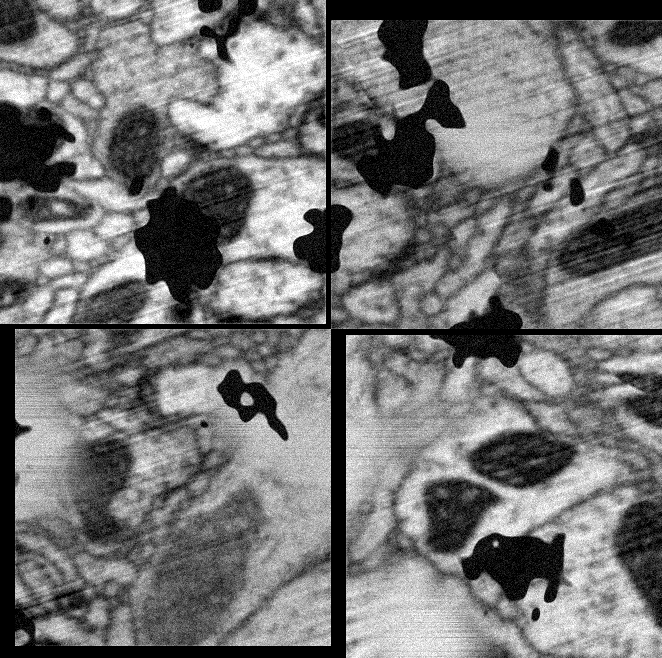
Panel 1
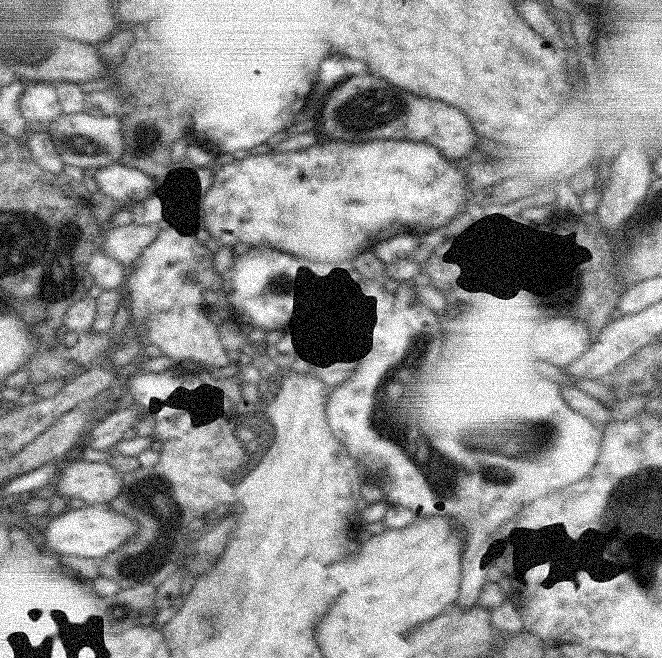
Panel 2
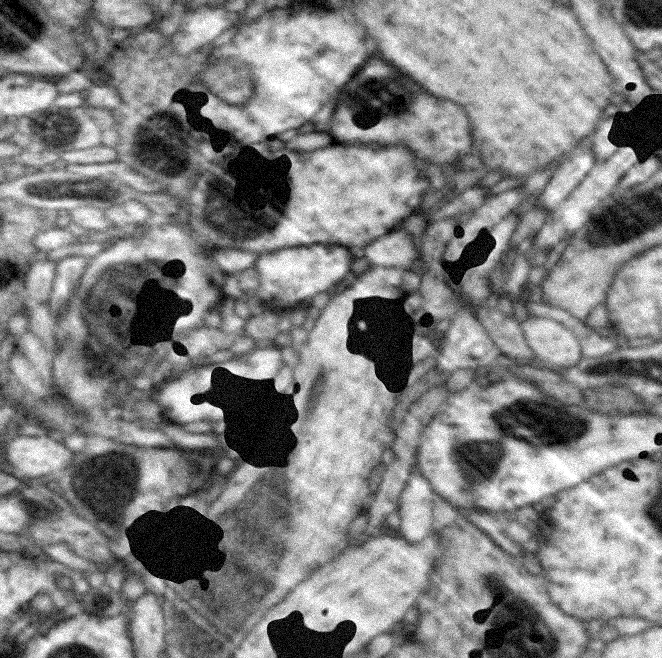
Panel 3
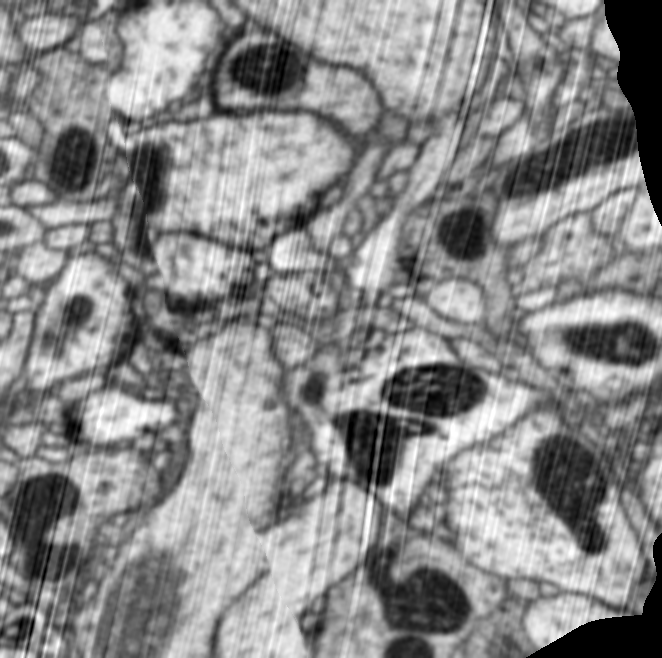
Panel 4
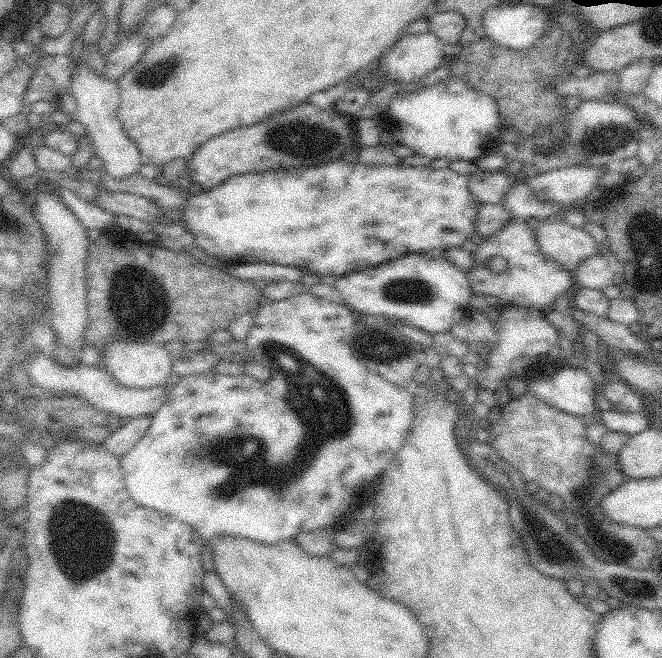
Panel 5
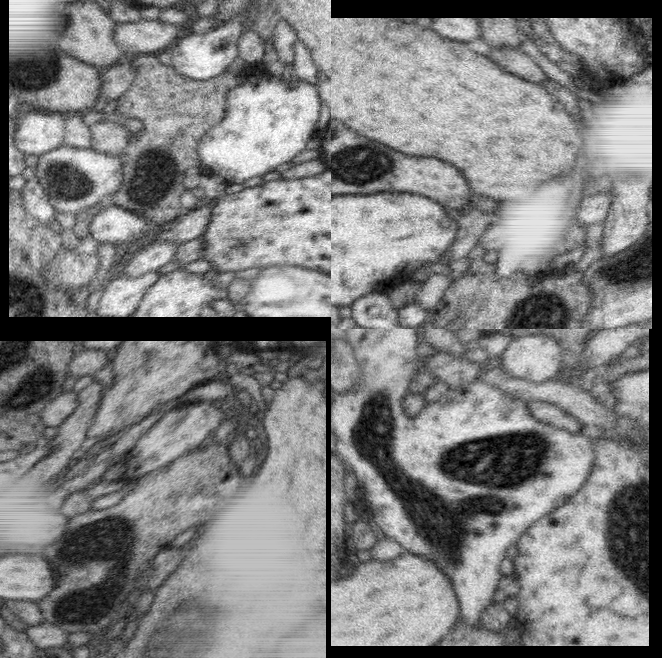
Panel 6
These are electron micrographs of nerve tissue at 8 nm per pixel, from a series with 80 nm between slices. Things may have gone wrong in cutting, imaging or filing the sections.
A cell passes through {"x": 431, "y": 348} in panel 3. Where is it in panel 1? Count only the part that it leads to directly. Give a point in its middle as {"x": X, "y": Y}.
{"x": 392, "y": 391}

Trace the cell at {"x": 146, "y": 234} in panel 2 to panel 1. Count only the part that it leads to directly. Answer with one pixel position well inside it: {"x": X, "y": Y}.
{"x": 83, "y": 245}

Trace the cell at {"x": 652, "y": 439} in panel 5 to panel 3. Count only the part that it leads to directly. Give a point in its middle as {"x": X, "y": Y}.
{"x": 32, "y": 457}

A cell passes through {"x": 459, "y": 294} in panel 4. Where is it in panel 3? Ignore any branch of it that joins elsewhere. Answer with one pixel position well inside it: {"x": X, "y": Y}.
{"x": 551, "y": 343}

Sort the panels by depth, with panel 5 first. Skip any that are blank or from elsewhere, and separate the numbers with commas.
5, 2, 6, 4, 1, 3

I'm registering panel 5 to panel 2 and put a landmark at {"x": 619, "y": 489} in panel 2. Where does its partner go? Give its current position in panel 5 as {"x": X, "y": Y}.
{"x": 100, "y": 516}

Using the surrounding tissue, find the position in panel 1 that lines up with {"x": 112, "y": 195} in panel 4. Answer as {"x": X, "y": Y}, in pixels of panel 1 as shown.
{"x": 174, "y": 178}

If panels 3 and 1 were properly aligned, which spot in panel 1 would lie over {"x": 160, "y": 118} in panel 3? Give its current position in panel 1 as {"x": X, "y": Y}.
{"x": 134, "y": 120}

